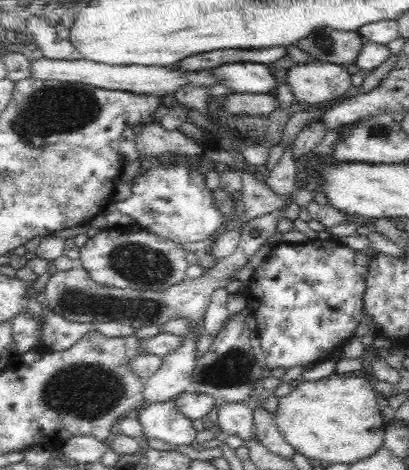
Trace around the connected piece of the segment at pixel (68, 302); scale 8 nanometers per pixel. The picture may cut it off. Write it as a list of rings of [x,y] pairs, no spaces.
[[[280,207],[278,210],[246,222],[241,228],[240,240],[235,252],[226,258],[220,258],[213,270],[204,272],[195,279],[187,276],[180,284],[170,286],[166,290],[114,288],[96,284],[84,268],[75,265],[69,272],[58,270],[52,276],[44,278],[42,291],[46,295],[45,302],[52,311],[65,316],[70,322],[121,322],[134,328],[144,328],[144,326],[161,327],[172,319],[186,318],[203,326],[204,314],[214,290],[225,287],[229,283],[228,280],[246,266],[248,260],[265,242],[277,239],[276,226],[278,226],[278,220],[283,217],[282,212],[283,208]]]

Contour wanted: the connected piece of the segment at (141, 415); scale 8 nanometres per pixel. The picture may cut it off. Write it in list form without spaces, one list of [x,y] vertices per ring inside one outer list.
[[[172,401],[158,402],[138,410],[138,419],[142,423],[142,435],[148,440],[157,438],[176,446],[190,446],[197,431],[188,417],[178,411]]]

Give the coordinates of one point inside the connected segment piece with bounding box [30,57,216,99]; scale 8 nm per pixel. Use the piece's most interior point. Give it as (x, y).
(157, 80)

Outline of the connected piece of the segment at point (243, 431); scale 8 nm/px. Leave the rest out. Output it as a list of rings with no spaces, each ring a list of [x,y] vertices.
[[[248,401],[222,404],[217,410],[217,421],[226,434],[256,441],[254,415]]]

